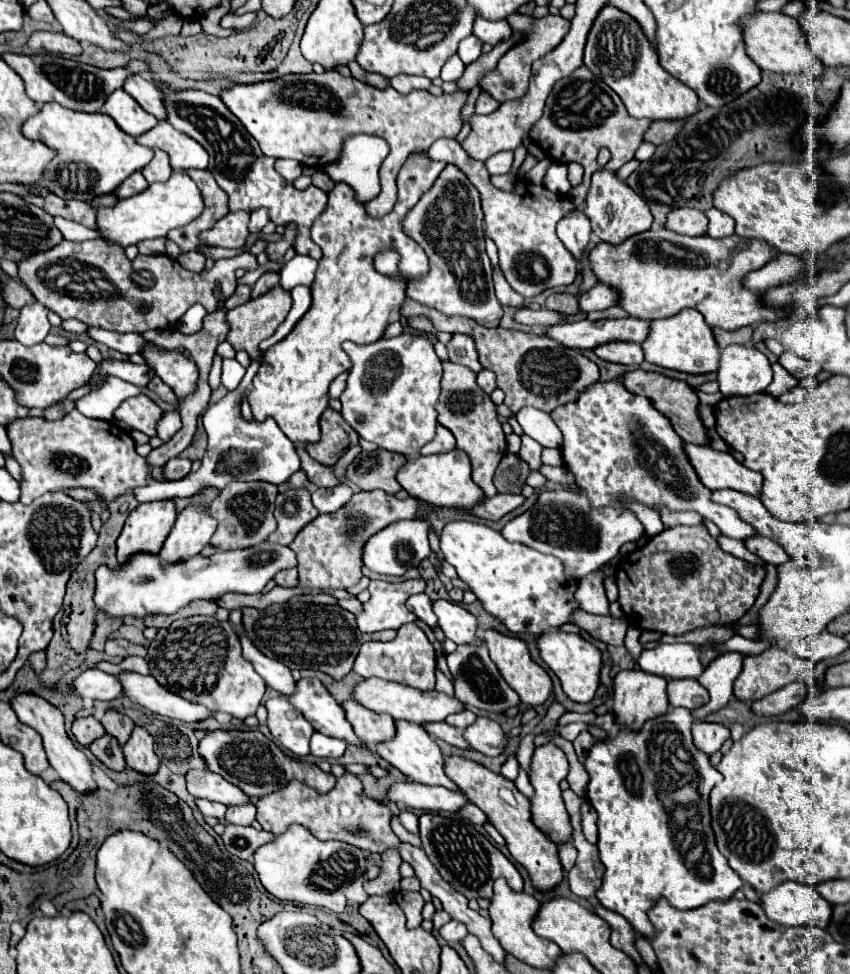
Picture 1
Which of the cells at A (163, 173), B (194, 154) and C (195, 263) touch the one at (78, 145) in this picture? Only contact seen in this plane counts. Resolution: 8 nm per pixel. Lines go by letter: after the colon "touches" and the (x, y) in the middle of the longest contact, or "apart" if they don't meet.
A: touches (150, 161)
B: touches (143, 145)
C: apart

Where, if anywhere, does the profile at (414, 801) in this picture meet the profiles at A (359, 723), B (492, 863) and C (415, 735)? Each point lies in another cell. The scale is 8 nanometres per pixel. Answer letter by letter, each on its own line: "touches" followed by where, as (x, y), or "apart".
A: apart
B: touches (440, 811)
C: touches (437, 785)

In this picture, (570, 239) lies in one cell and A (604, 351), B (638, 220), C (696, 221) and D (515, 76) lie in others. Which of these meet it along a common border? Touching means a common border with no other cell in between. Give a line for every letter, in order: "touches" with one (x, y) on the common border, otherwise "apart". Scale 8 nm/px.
A: apart
B: touches (589, 221)
C: apart
D: apart

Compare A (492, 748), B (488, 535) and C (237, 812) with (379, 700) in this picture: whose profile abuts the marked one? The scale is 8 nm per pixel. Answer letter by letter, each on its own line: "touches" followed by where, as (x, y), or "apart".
A: touches (465, 740)
B: apart
C: apart

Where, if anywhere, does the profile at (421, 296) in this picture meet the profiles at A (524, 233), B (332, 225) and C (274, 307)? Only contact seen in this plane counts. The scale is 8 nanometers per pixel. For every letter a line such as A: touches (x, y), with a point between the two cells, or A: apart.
A: touches (477, 191)
B: touches (414, 239)
C: apart

